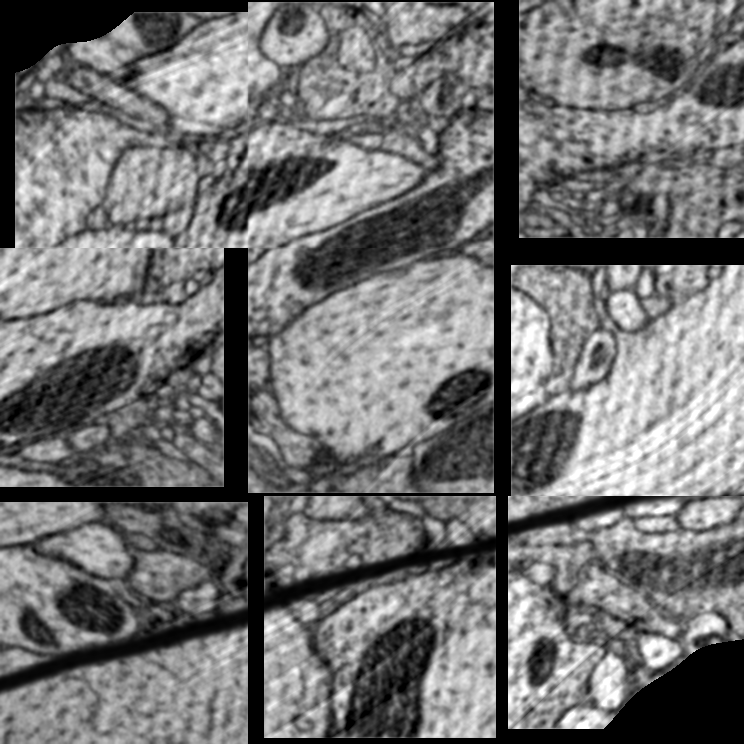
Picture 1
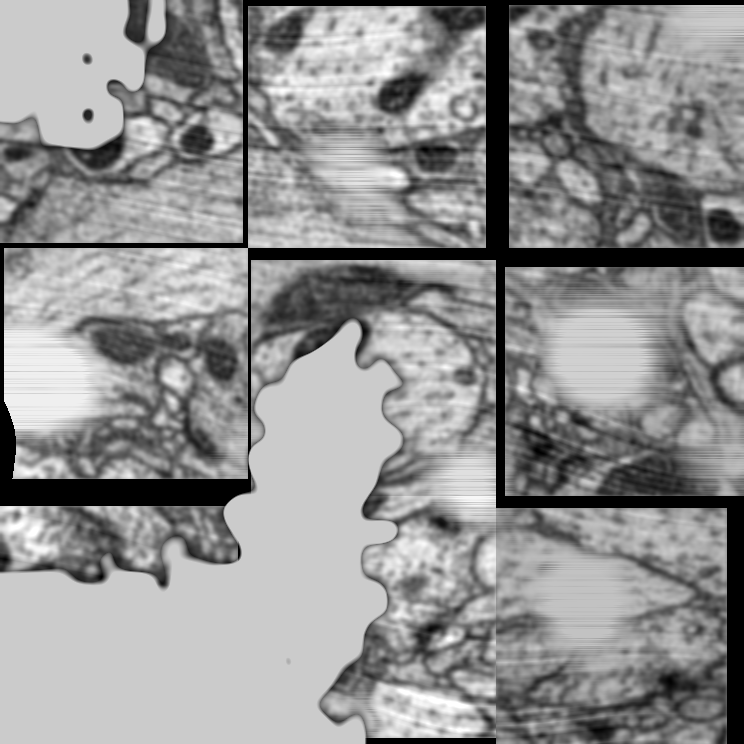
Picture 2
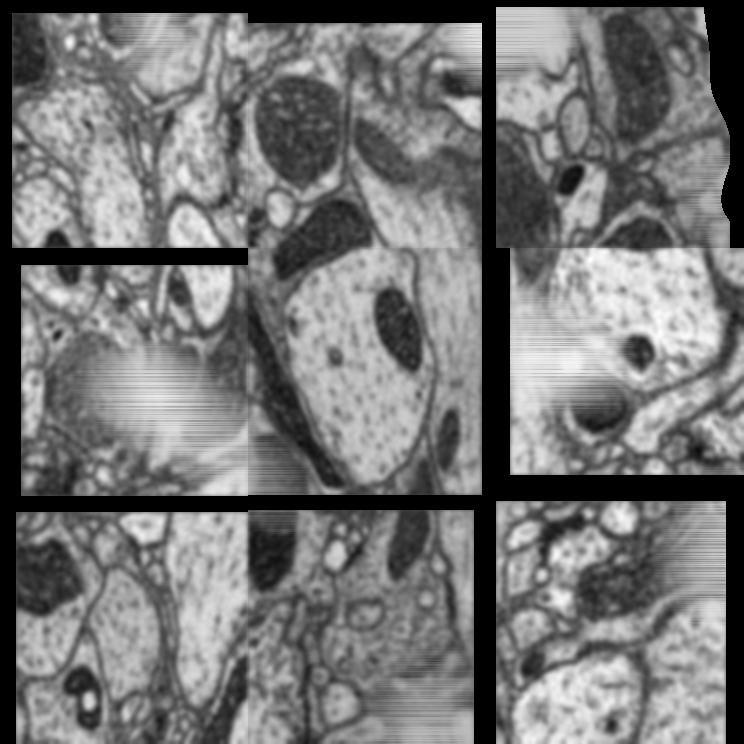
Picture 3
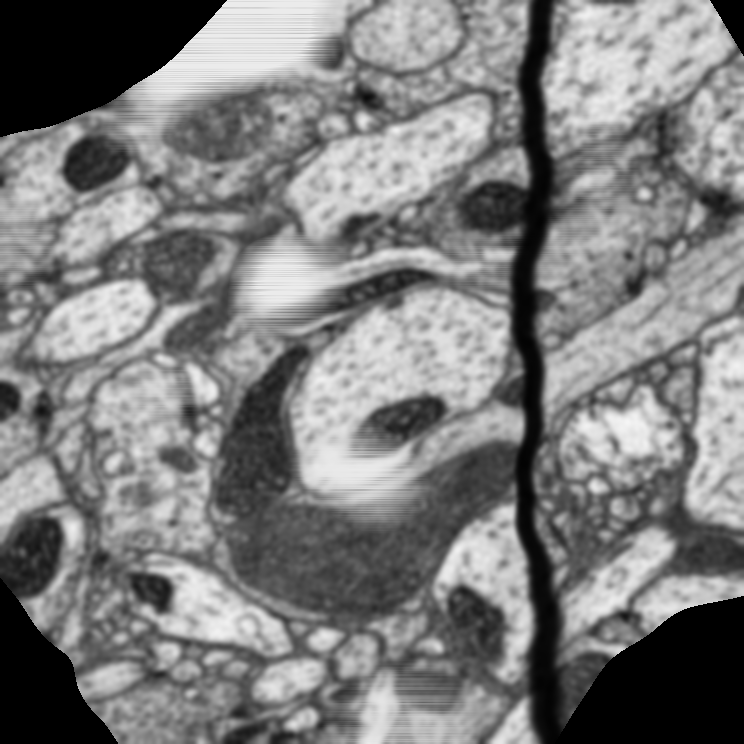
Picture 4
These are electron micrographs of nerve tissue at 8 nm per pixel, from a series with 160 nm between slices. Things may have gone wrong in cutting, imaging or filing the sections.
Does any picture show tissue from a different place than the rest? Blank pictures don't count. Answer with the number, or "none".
none

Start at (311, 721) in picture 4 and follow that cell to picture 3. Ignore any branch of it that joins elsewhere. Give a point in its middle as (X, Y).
(502, 84)

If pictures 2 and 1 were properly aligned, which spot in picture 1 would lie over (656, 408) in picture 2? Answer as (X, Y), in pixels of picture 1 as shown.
(70, 457)

